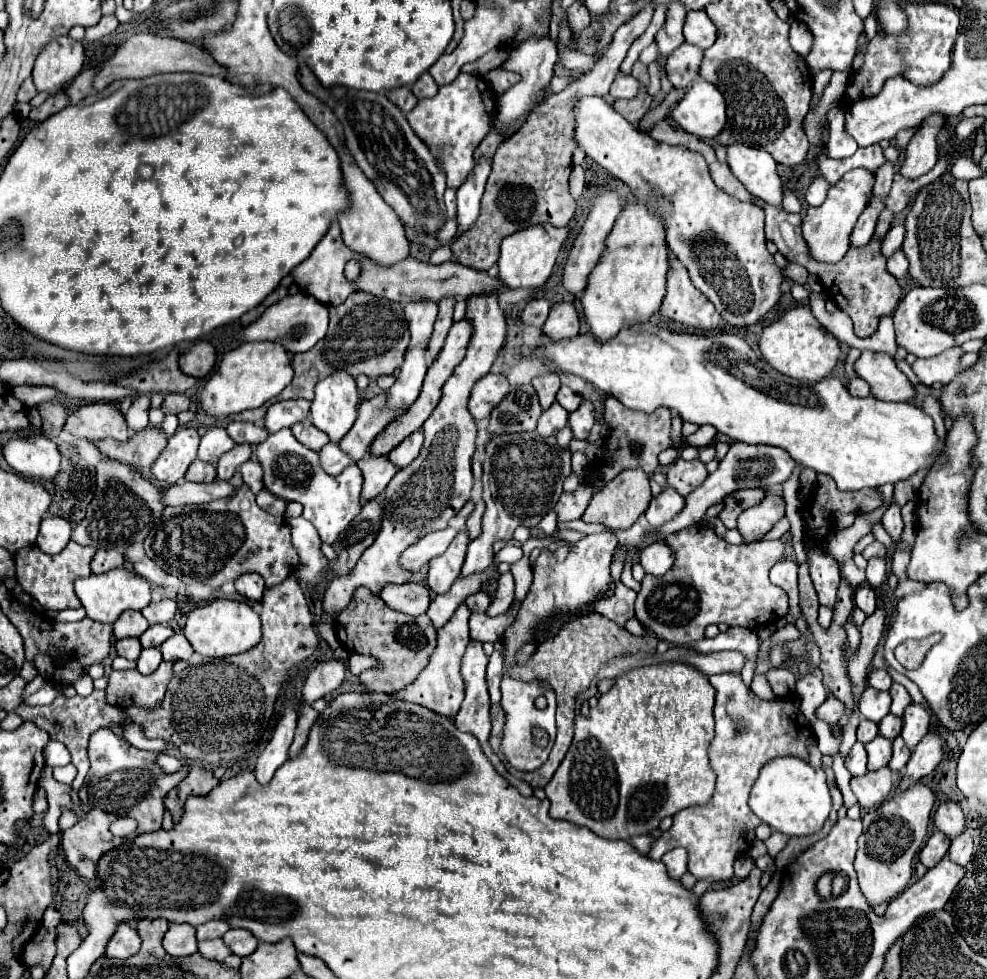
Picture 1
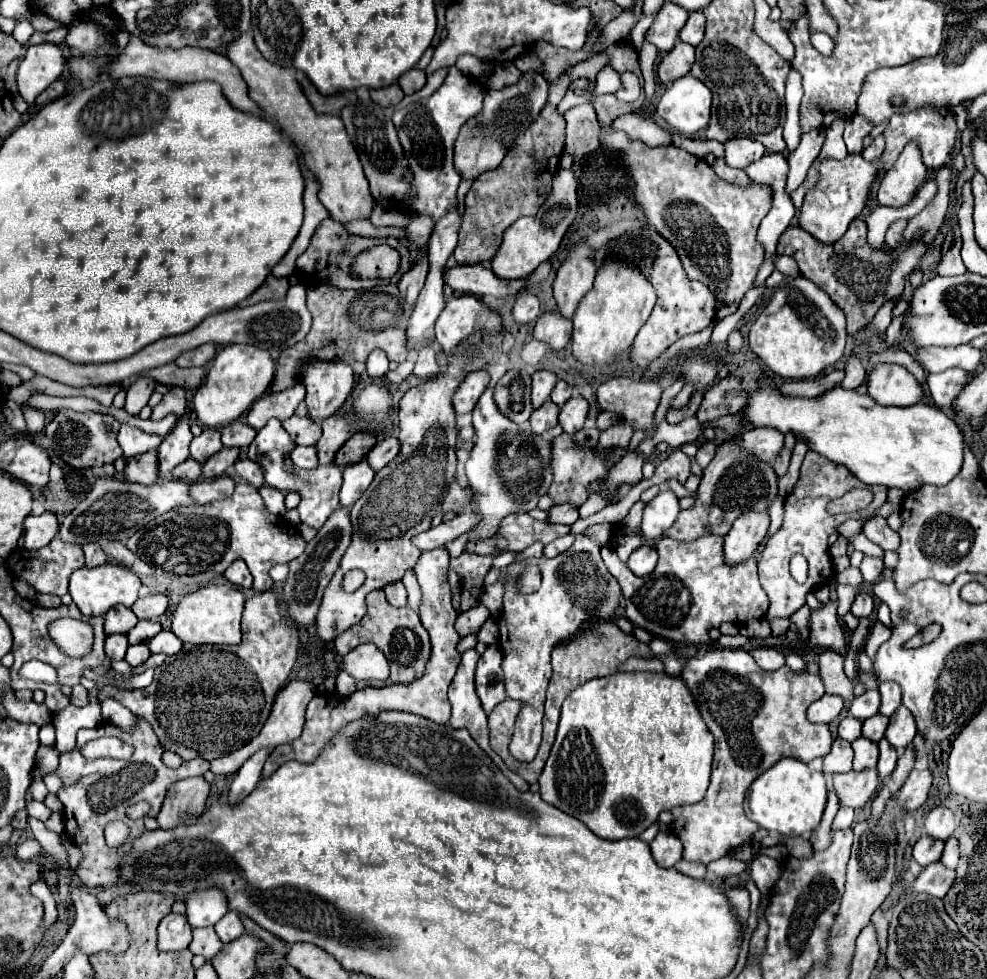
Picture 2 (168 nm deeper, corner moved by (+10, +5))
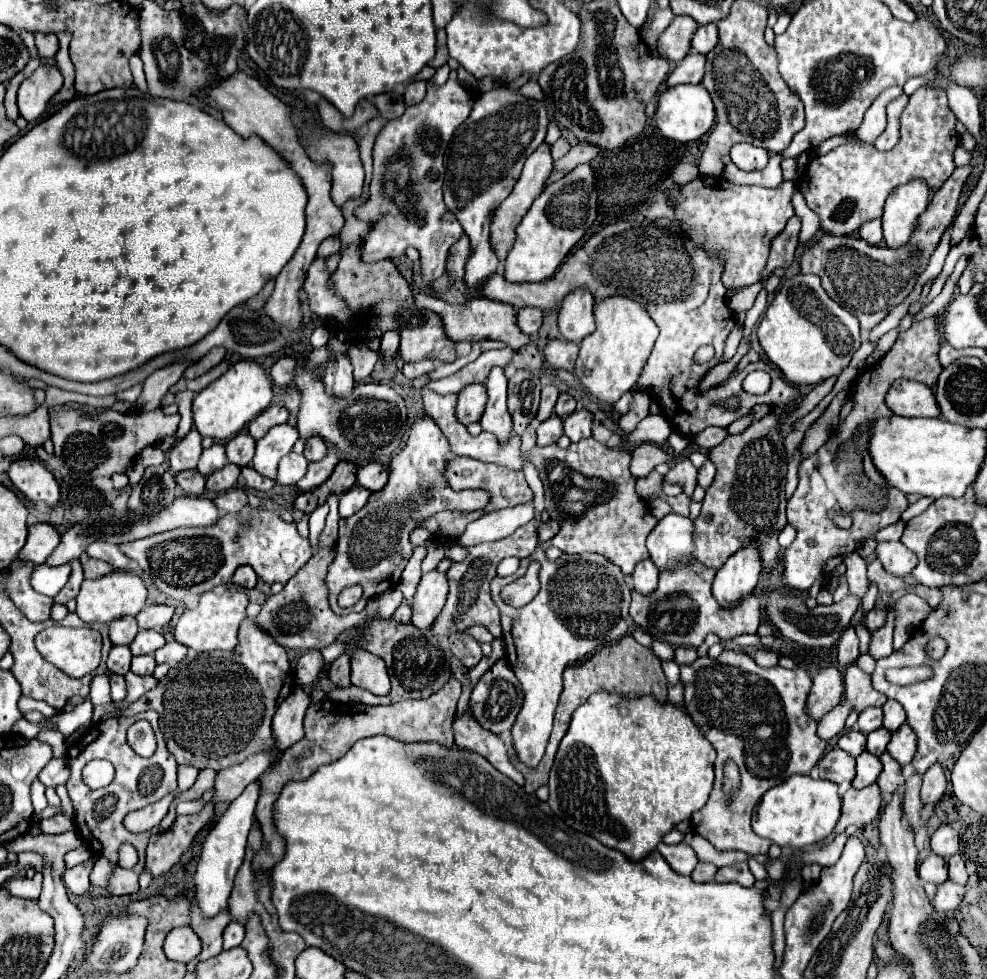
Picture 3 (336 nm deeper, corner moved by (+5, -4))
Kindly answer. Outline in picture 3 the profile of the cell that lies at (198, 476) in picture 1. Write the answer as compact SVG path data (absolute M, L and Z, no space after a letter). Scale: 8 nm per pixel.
M197 470L177 472L175 482L183 490L183 494L189 494L189 496L201 496L205 490L205 476L201 476Z

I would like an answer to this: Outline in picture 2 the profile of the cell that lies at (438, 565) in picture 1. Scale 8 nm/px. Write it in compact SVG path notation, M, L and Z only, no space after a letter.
M438 547L432 551L424 551L414 567L414 573L418 577L420 589L422 589L422 607L420 607L420 619L424 629L430 635L430 645L432 653L426 663L426 669L420 677L416 677L412 683L396 683L396 685L386 685L386 687L364 687L356 691L354 695L346 697L334 697L334 695L316 695L306 709L306 723L302 729L302 735L290 743L278 745L272 755L268 757L262 777L272 775L282 763L296 759L302 763L312 763L320 749L330 741L330 737L348 721L364 717L364 715L374 715L376 711L382 709L398 709L398 711L410 711L416 715L424 715L426 719L432 719L434 723L446 725L450 719L450 701L448 701L448 687L454 679L454 673L460 663L460 653L458 653L458 643L460 643L460 633L456 631L454 623L458 617L458 611L452 605L452 591L448 583L448 565L450 565L450 555L446 547Z

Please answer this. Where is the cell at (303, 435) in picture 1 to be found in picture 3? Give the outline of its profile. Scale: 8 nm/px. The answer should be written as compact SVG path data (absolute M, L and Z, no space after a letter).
M313 436L313 440L307 440L305 450L303 450L303 456L305 456L309 462L317 462L317 460L325 458L325 456L327 456L327 446L325 446L325 442L323 442L319 436Z

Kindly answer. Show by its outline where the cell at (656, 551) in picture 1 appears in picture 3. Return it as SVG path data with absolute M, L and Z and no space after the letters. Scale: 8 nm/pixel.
M651 560L639 562L633 570L633 586L639 594L649 596L655 588L657 588L657 580L659 580L659 572L657 566Z

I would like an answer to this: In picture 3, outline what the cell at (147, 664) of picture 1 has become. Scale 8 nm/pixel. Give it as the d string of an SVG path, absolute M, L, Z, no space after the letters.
M135 656L131 660L131 672L143 676L143 674L153 674L153 668L155 668L155 660L153 656Z

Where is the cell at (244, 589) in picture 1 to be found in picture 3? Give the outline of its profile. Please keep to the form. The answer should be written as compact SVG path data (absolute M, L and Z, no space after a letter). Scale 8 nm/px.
M239 566L233 574L233 582L237 586L243 586L243 588L255 588L257 584L257 574L251 566Z

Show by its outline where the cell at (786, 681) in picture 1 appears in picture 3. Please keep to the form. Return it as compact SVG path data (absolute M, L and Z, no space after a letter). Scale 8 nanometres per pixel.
M759 648L753 658L755 658L755 662L757 662L759 666L765 666L765 668L777 666L777 654L771 652L771 650L767 650L767 648Z

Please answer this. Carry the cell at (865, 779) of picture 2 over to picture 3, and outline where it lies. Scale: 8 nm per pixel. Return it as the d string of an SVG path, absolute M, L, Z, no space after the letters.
M871 784L863 790L849 788L843 796L843 808L841 808L841 818L835 826L833 834L845 832L849 824L863 826L869 824L873 818L877 818L881 810L881 792L877 784Z

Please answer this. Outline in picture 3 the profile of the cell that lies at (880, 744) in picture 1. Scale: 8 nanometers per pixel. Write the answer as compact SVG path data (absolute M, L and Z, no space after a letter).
M867 750L857 756L857 774L851 782L853 788L865 788L877 780L881 774L881 760L877 756L871 756Z

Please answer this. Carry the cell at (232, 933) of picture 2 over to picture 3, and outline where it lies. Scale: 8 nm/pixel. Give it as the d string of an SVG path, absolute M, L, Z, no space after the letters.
M231 922L223 932L223 948L225 950L235 948L243 942L243 938L245 938L245 926L241 922Z

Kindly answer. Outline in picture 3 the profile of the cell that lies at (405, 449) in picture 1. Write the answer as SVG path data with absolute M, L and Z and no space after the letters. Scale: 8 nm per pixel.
M367 464L357 470L357 484L371 492L381 490L385 486L385 480L387 480L387 468L381 464Z

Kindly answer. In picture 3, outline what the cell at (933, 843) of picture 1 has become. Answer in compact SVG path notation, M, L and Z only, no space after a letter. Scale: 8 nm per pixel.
M937 854L927 856L925 862L919 866L919 878L923 882L931 882L935 886L943 884L947 880L947 862Z

